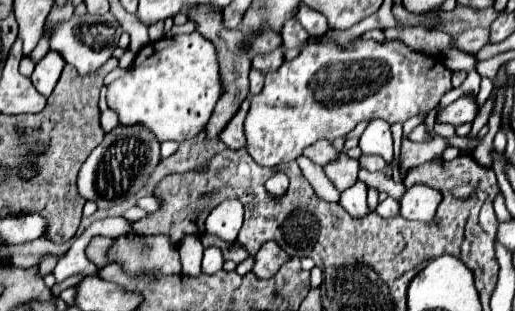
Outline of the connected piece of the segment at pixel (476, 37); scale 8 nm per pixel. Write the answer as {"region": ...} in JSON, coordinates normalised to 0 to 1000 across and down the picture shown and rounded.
{"region":[[[920,90],[882,109],[878,116],[878,154],[901,161],[901,167],[928,167],[948,135],[948,96],[944,90]]]}

